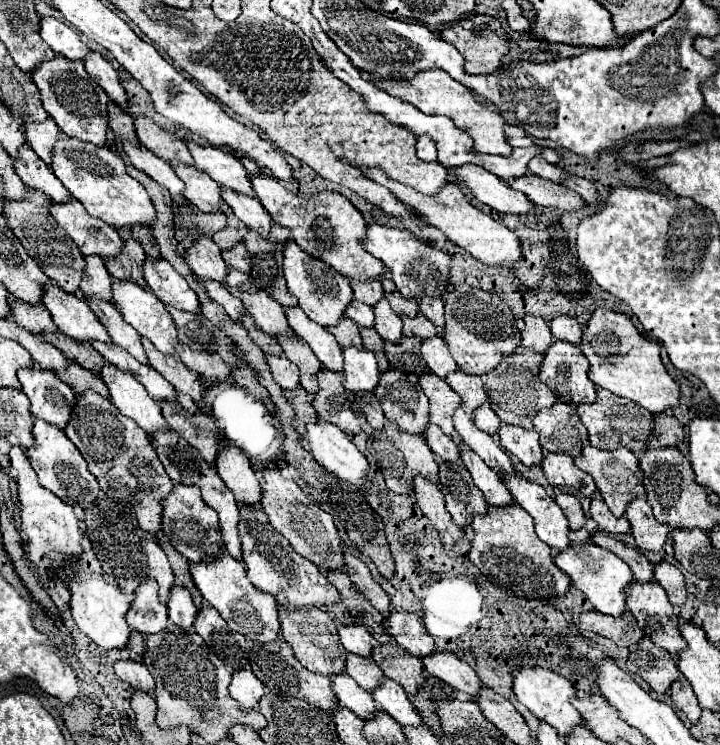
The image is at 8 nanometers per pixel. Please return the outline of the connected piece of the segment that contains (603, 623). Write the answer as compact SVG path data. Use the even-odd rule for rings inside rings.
M585 612L581 616L581 628L593 630L605 638L611 638L617 646L635 646L643 638L643 630L639 628L635 616L631 612L625 612L619 618L599 614L599 612Z

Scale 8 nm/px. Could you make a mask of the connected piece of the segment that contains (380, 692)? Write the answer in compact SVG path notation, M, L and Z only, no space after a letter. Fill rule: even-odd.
M387 678L387 680L373 692L373 698L375 698L375 702L377 702L389 716L393 716L399 724L403 724L403 726L409 726L409 724L411 724L411 726L415 726L415 728L423 726L421 714L417 714L415 706L409 702L405 690L403 690L399 684L395 684L393 680Z

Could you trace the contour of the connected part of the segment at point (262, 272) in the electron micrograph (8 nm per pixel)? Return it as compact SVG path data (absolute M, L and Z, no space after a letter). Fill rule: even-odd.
M257 254L253 256L251 276L257 280L257 284L275 298L281 306L295 306L295 298L287 292L285 276L283 276L283 254Z

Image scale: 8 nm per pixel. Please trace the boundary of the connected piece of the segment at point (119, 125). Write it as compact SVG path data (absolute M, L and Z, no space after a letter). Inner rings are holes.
M109 102L109 120L111 120L113 136L127 136L127 140L131 140L133 144L139 144L137 132L133 126L133 118L129 114L121 112L121 108L113 102Z

